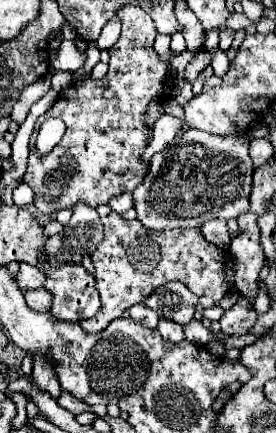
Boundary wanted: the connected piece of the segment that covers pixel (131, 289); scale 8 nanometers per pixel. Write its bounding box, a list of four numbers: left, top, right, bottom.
[79,212,233,334]

